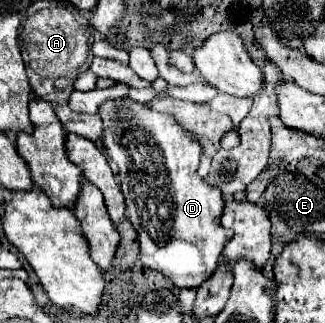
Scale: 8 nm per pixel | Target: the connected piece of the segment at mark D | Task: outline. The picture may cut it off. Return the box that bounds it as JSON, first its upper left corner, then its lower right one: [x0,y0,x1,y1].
[99,96,233,288]

